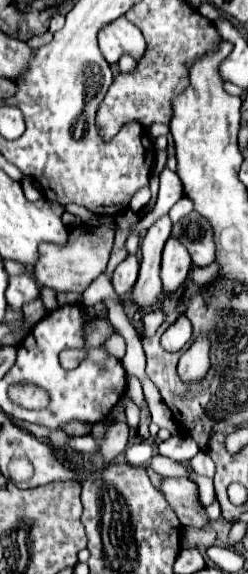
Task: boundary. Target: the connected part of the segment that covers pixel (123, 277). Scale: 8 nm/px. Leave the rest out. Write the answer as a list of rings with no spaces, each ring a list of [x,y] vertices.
[[[129,254],[117,268],[113,274],[113,288],[119,296],[131,292],[133,284],[137,282],[137,274],[139,274],[139,258],[135,254]]]

